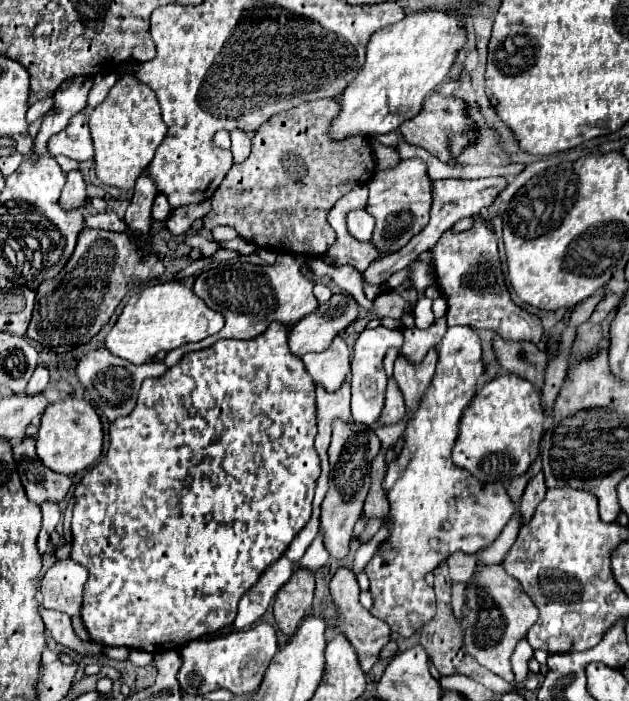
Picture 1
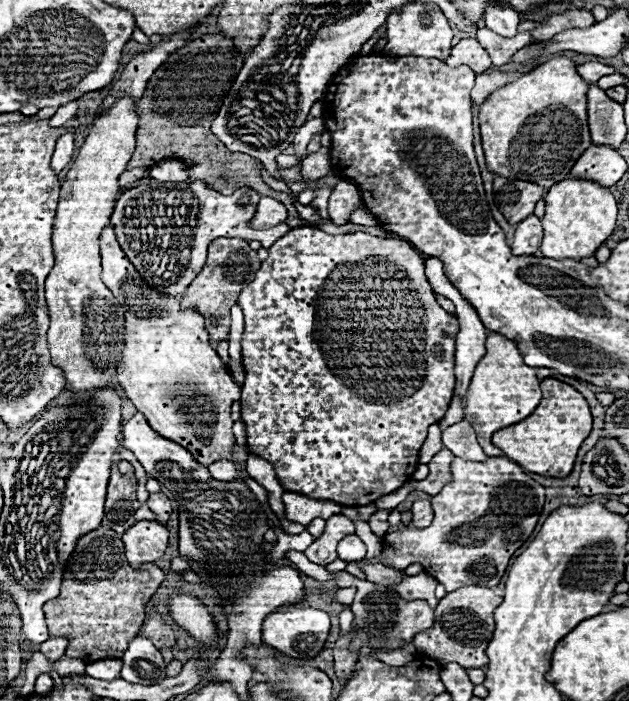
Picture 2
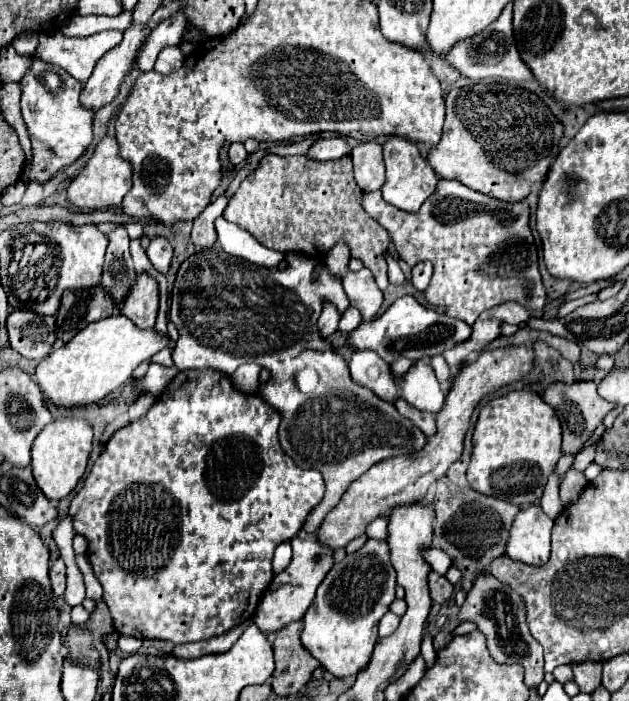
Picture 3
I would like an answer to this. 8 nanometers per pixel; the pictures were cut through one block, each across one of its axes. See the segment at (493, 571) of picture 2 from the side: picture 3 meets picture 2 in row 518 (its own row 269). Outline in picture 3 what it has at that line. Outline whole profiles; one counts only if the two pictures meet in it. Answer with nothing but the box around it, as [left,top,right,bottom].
[362,180,548,324]

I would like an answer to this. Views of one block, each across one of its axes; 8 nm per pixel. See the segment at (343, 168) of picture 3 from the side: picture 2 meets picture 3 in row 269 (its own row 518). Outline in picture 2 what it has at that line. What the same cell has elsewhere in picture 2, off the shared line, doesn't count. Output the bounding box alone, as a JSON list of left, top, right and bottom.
[368,510,388,536]

